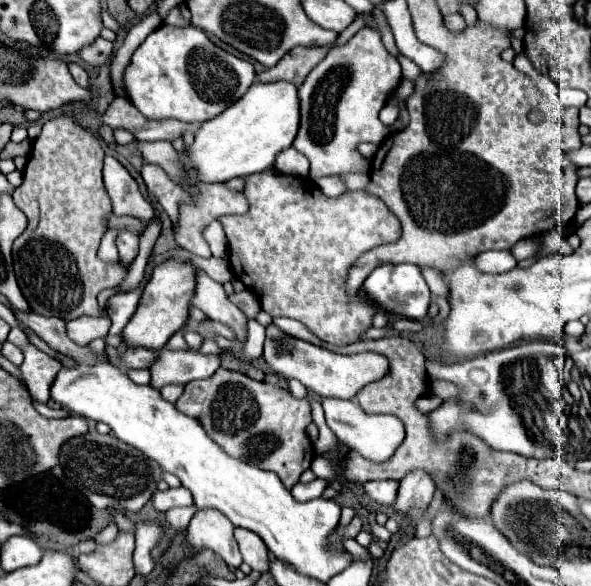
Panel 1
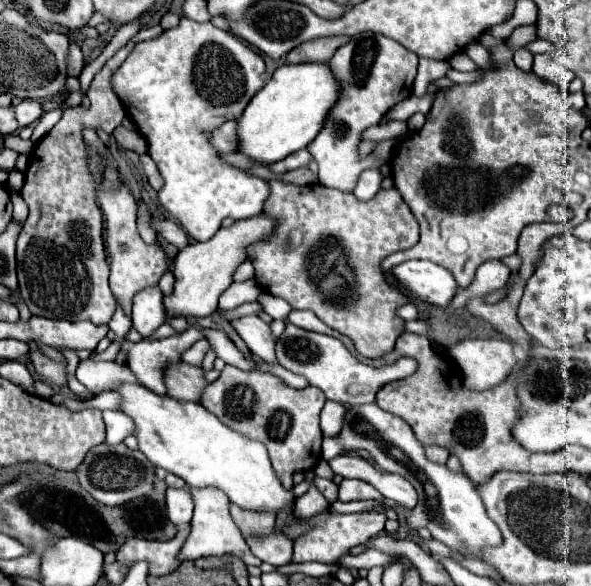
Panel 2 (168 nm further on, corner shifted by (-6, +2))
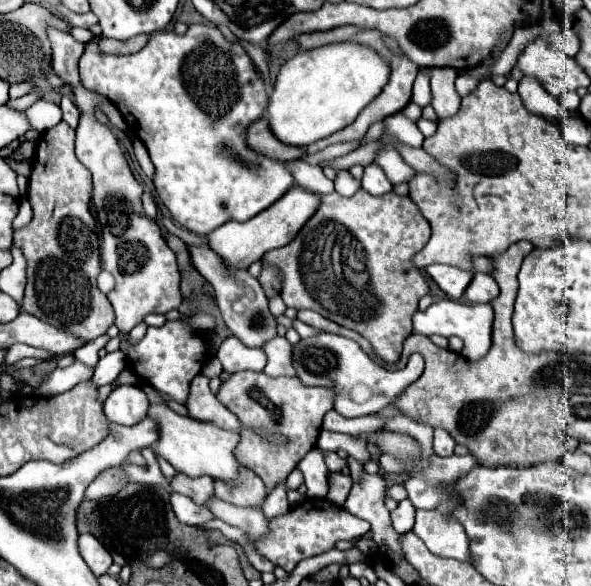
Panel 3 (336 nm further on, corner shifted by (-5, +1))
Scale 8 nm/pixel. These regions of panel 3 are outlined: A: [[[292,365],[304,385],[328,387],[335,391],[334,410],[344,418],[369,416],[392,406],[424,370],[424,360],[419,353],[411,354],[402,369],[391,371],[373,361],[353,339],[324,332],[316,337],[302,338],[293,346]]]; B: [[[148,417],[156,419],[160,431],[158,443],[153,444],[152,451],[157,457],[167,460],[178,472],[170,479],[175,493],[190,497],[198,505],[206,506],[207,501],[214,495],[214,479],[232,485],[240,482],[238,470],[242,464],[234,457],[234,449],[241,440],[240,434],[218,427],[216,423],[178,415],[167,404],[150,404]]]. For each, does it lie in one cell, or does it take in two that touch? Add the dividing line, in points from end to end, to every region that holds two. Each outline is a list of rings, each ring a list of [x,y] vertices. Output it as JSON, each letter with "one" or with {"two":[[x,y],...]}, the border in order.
{"A":"one","B":{"two":[[178,472],[182,471],[189,475],[207,474],[214,478]]}}

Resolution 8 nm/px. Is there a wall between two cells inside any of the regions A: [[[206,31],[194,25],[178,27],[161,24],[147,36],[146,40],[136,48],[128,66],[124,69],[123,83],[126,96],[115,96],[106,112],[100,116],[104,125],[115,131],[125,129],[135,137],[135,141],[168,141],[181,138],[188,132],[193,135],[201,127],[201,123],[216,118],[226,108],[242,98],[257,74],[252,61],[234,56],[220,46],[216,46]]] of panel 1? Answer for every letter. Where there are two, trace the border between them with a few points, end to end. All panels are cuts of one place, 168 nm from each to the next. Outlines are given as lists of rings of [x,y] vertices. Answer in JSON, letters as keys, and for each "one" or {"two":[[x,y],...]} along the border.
{"A":{"two":[[126,95],[135,107],[149,119],[177,118],[186,122],[200,123]]}}

